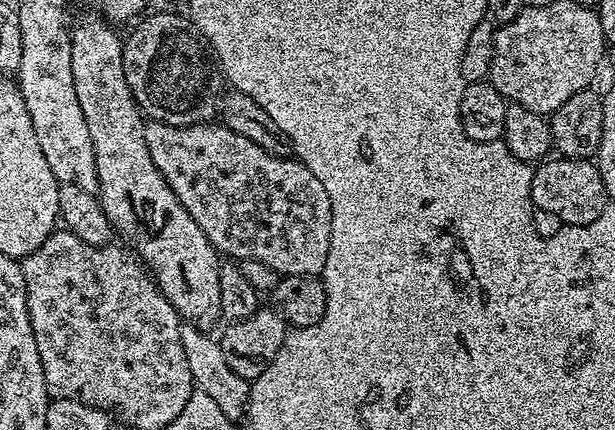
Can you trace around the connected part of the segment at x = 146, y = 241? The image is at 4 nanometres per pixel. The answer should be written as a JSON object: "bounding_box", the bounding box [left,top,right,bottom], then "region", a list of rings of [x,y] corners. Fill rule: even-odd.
{"bounding_box":[71,21,223,332],"region":[[[106,21],[99,22],[83,22],[77,25],[71,31],[71,59],[73,60],[73,84],[77,88],[77,104],[81,104],[81,112],[85,112],[85,124],[89,124],[89,136],[93,136],[93,152],[97,160],[97,180],[99,181],[99,189],[97,197],[101,208],[105,212],[105,216],[111,222],[111,229],[116,235],[119,234],[128,242],[126,245],[141,259],[142,265],[153,275],[153,281],[159,290],[167,297],[169,304],[179,313],[180,319],[184,323],[198,326],[200,330],[207,332],[212,328],[211,325],[215,321],[220,321],[223,309],[221,308],[221,276],[219,275],[219,267],[221,265],[220,255],[217,253],[211,242],[203,235],[201,228],[193,220],[193,216],[189,216],[189,212],[185,212],[185,208],[181,204],[181,200],[177,200],[177,196],[173,192],[173,188],[169,188],[169,184],[165,180],[165,176],[161,176],[161,172],[157,168],[157,164],[153,164],[153,156],[149,156],[149,148],[145,140],[144,115],[138,106],[135,105],[135,99],[131,96],[131,90],[127,87],[125,80],[125,72],[123,71],[123,44],[120,35],[115,35],[110,30],[112,27]]]}

